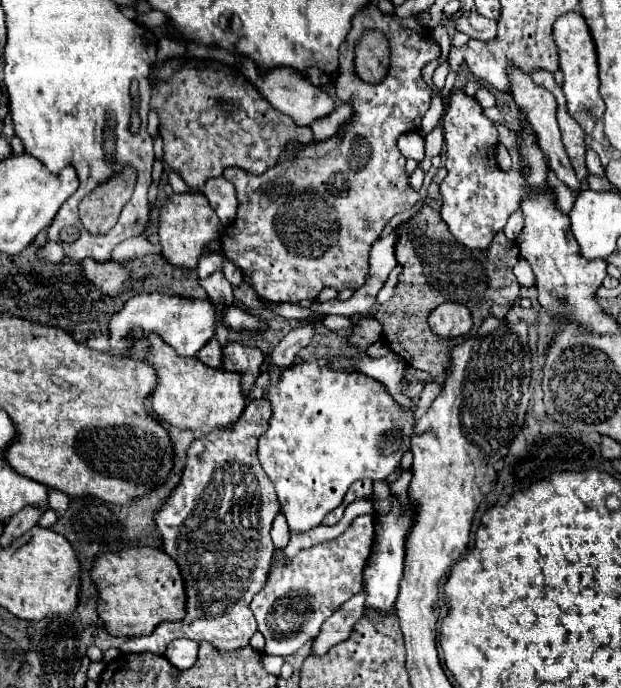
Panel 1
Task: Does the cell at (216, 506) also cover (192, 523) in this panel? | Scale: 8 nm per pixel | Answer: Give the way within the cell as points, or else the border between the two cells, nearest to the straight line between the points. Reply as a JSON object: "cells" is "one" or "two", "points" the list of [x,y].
{"cells":"one","points":[[206,513]]}

